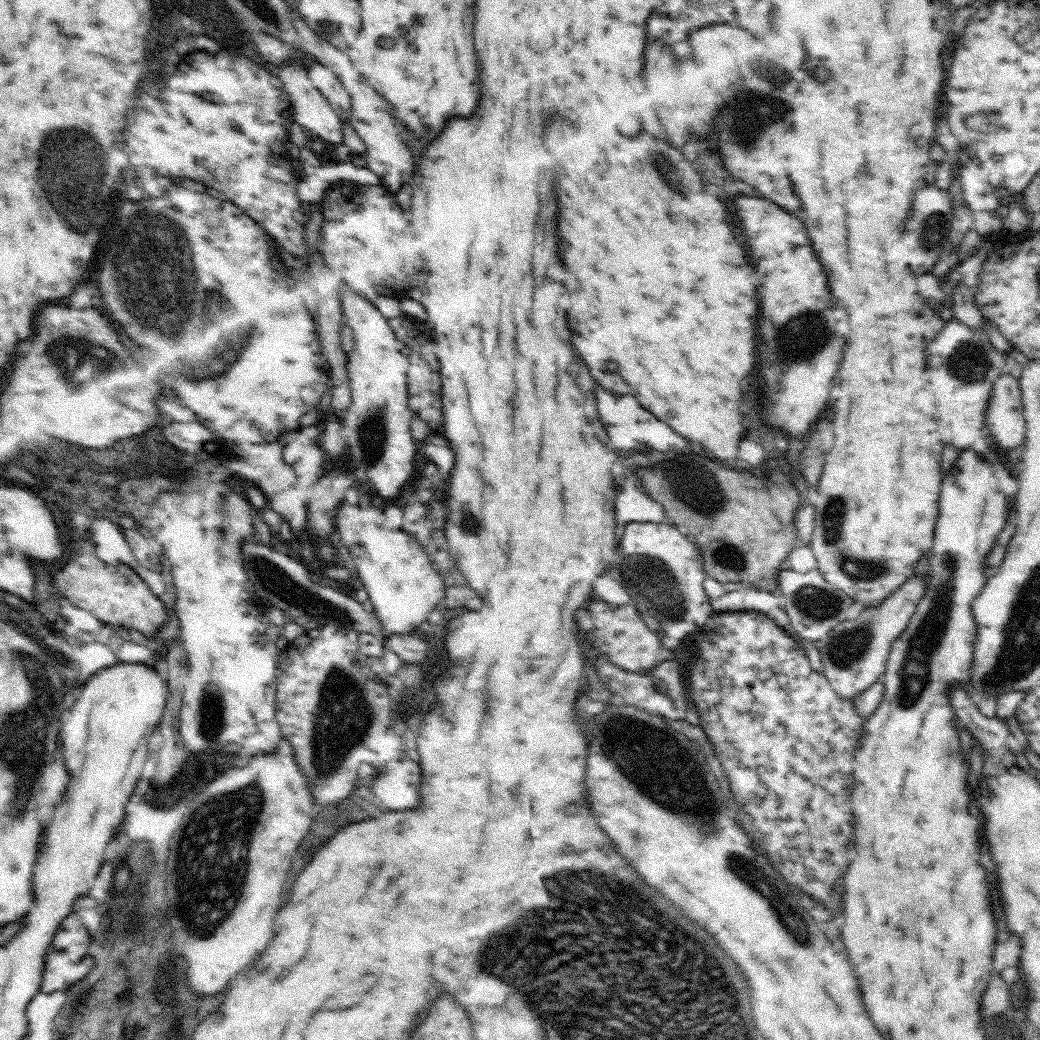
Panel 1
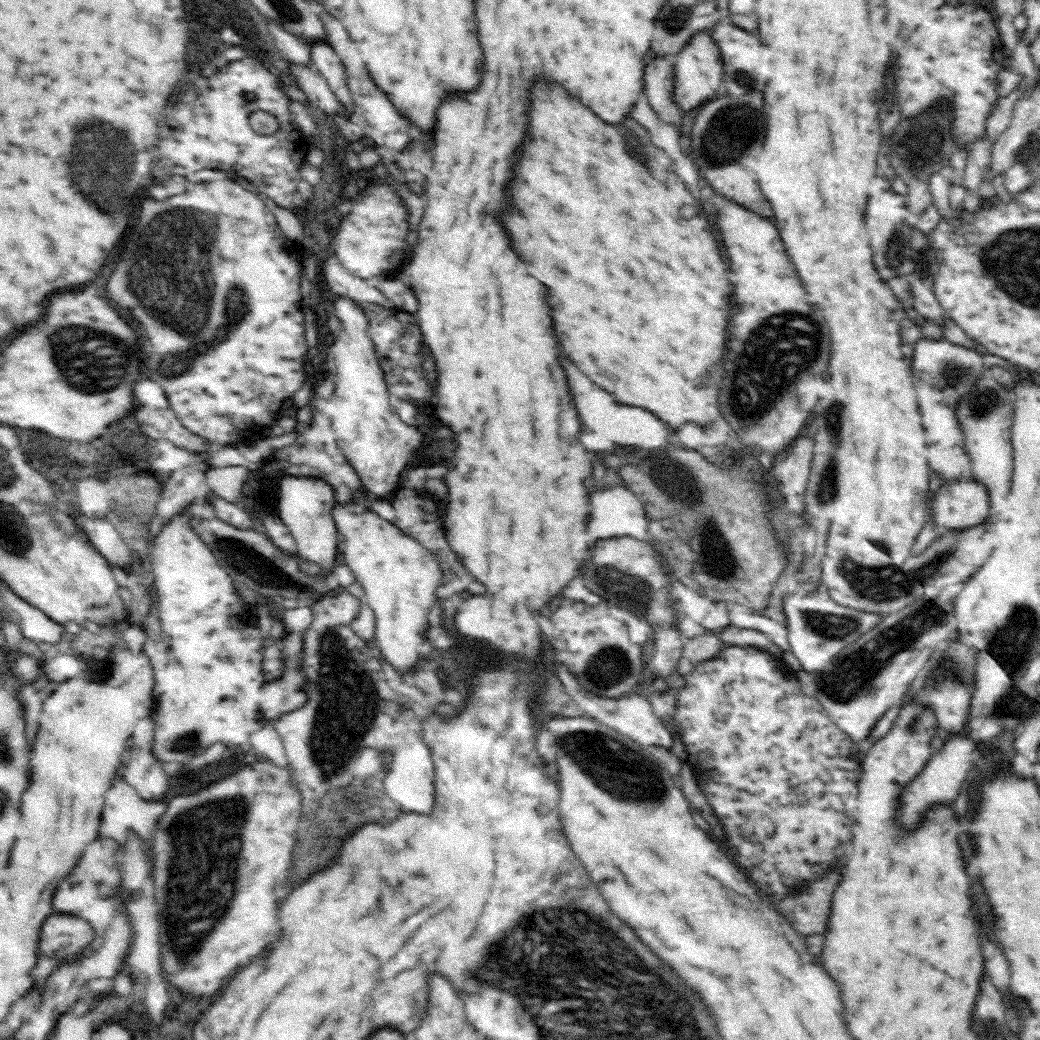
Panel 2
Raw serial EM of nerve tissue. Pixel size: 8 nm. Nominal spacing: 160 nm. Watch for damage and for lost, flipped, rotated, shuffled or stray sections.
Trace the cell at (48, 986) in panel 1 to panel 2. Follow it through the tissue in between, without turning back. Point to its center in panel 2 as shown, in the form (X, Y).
(62, 937)

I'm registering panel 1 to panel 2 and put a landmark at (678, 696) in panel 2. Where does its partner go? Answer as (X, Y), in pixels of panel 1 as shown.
(686, 664)

